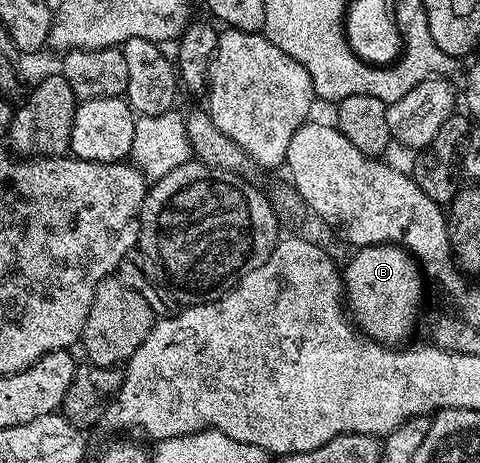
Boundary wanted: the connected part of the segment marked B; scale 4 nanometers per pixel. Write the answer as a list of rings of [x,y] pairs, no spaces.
[[[395,243],[362,247],[355,254],[348,268],[345,266],[342,271],[346,307],[355,326],[378,343],[403,344],[416,323],[420,298],[424,295],[421,268],[403,247]]]

